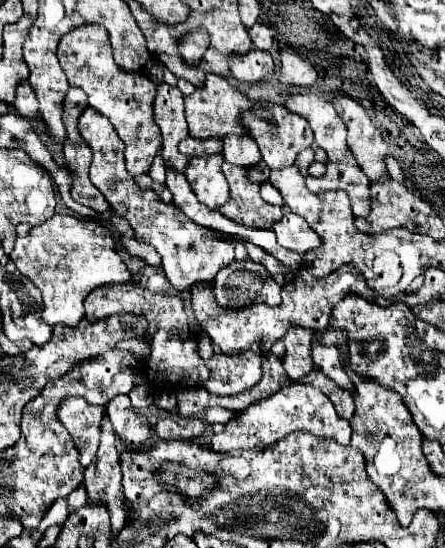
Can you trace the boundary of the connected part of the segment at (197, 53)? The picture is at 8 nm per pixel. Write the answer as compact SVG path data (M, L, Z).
M198 26L190 30L186 36L178 38L178 54L188 66L198 66L208 46L210 46L210 36L204 26Z

